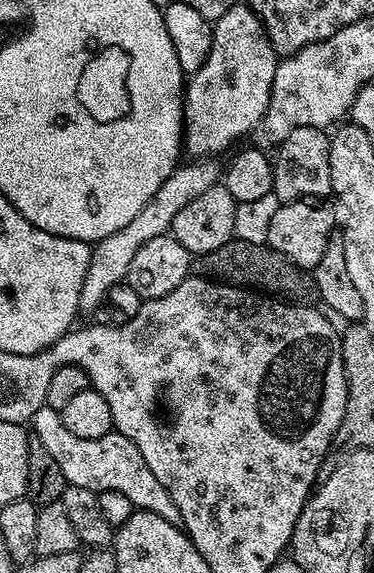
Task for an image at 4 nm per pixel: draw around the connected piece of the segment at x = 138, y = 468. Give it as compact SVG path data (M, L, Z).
M47 406L41 407L33 414L31 431L36 442L41 443L43 449L51 453L51 457L55 457L59 469L63 469L63 477L68 486L91 489L98 493L103 491L123 493L123 497L127 497L127 501L131 501L134 508L159 513L159 517L164 519L180 520L181 514L175 501L171 501L167 489L159 485L147 461L143 461L143 453L139 453L137 446L127 437L116 433L98 439L75 437L75 433L67 433L58 411Z

